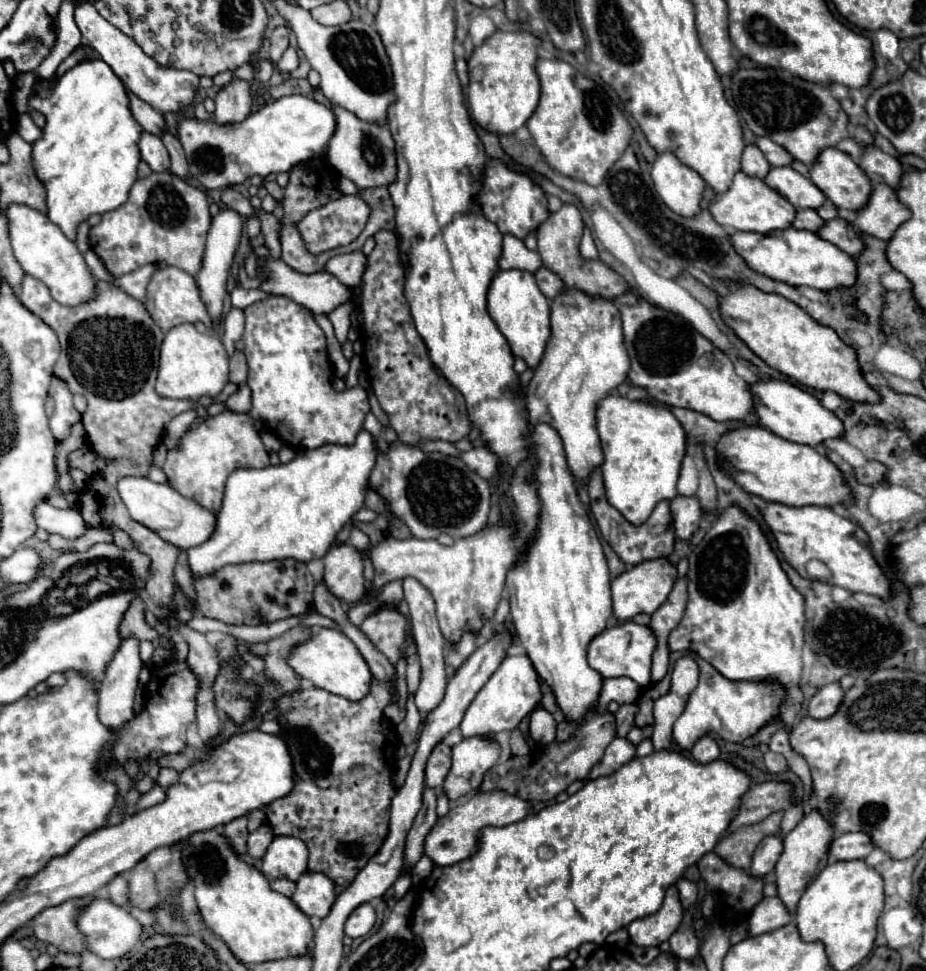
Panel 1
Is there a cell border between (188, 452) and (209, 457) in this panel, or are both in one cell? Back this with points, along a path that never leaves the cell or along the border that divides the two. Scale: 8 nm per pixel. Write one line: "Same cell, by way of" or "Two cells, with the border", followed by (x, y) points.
Same cell, by way of (199, 453)

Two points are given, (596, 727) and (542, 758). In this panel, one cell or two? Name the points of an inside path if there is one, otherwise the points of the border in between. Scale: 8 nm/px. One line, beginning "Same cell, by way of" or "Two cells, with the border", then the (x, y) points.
Same cell, by way of (583, 734)

